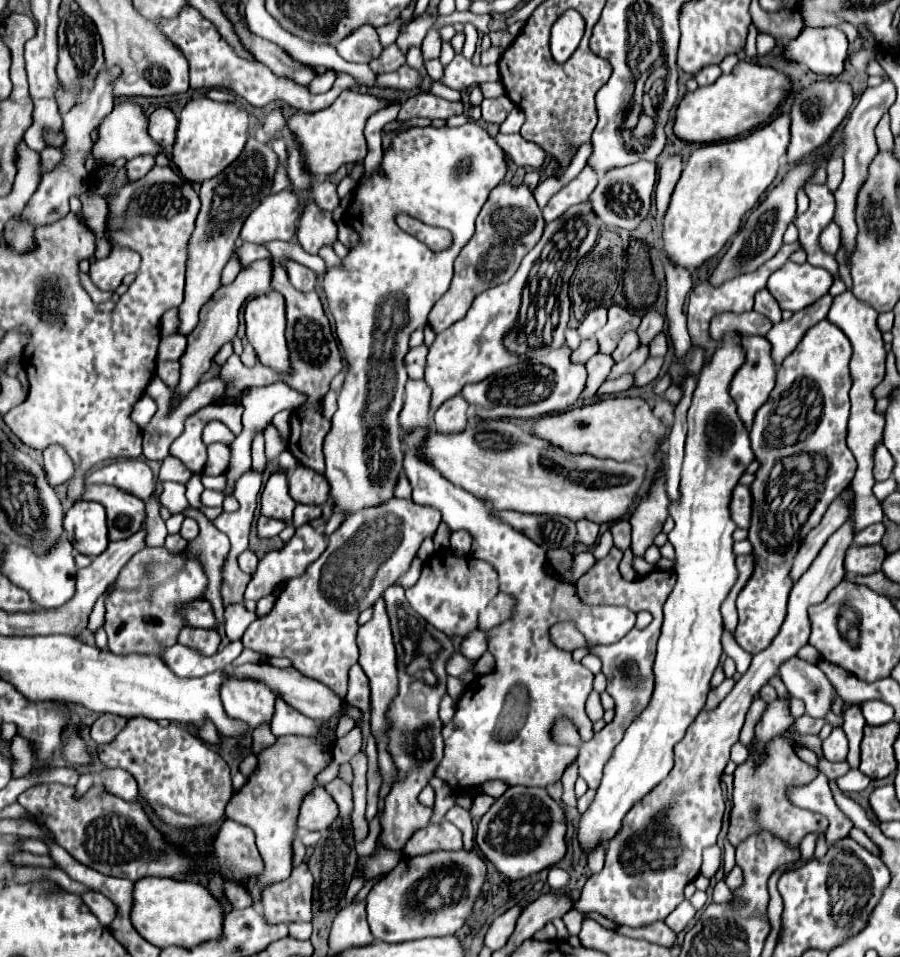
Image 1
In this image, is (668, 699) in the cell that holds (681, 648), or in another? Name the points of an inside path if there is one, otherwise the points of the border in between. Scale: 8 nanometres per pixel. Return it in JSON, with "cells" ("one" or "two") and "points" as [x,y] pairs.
{"cells":"one","points":[[674,673]]}

